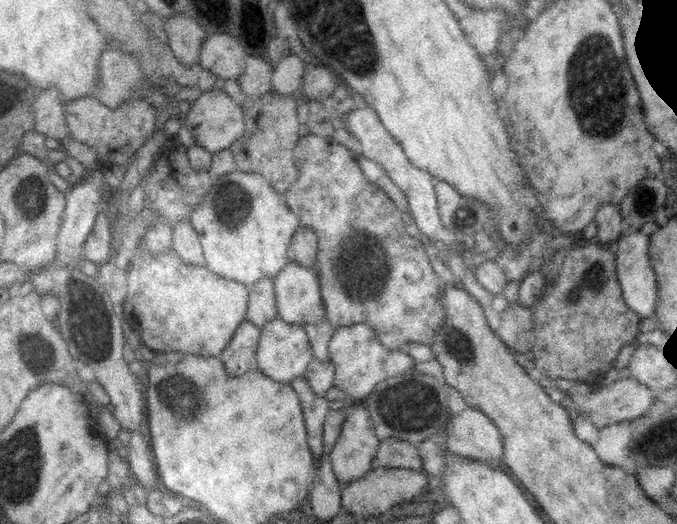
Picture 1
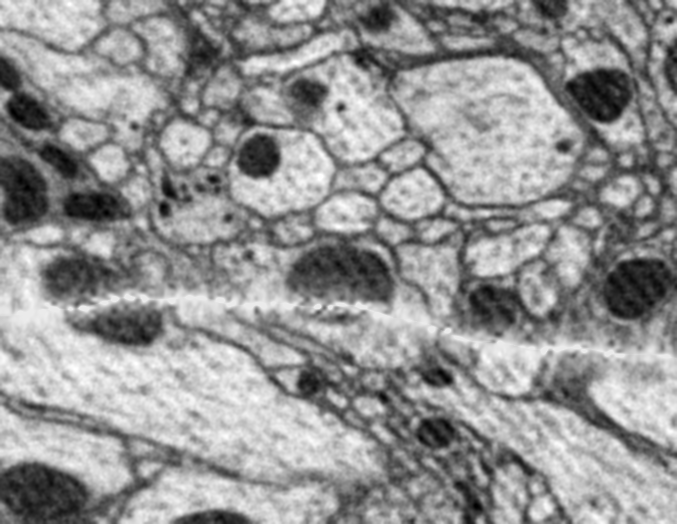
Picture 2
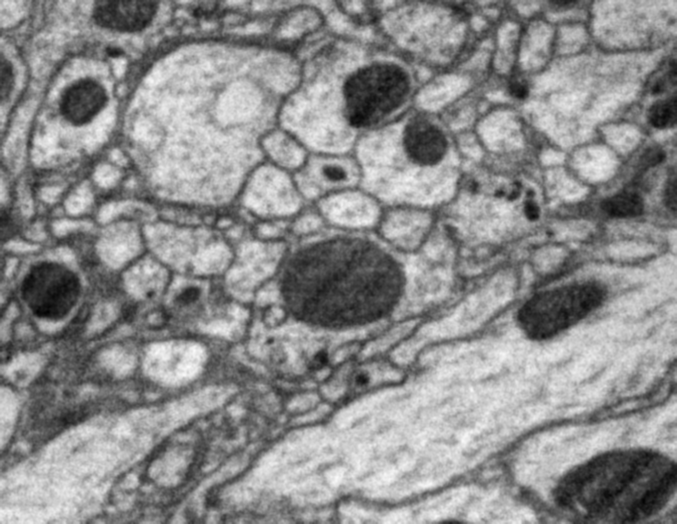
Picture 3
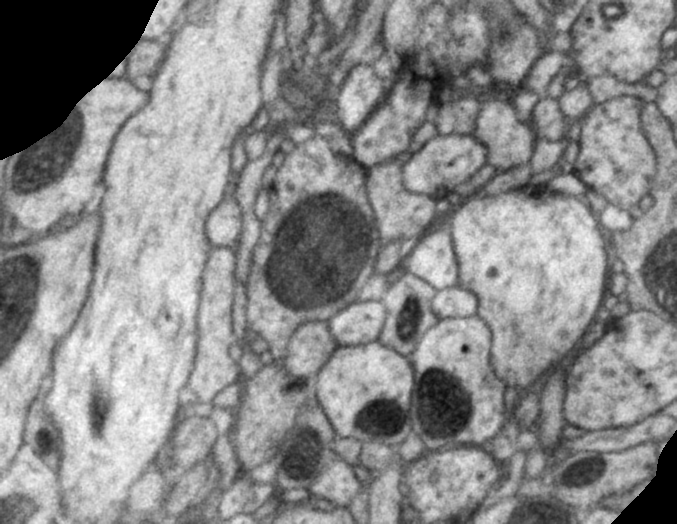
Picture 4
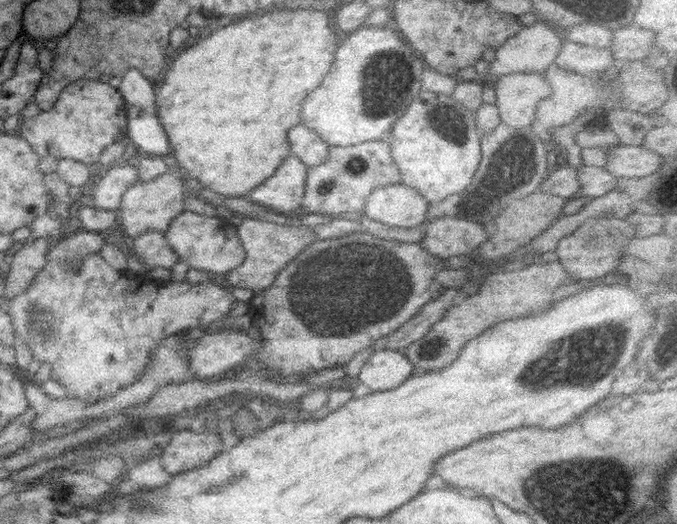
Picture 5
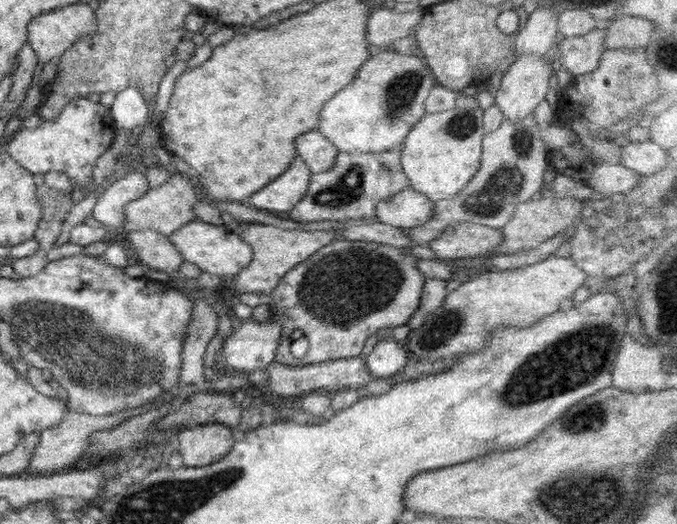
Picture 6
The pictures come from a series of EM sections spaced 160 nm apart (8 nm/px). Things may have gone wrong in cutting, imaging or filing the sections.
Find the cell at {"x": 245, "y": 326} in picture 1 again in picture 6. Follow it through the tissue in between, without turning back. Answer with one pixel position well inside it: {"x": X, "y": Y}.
{"x": 314, "y": 148}

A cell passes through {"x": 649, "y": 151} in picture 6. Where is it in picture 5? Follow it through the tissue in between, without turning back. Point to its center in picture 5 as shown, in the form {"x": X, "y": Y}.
{"x": 626, "y": 162}

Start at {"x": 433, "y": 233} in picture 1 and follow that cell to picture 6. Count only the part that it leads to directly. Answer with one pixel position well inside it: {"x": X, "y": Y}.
{"x": 517, "y": 298}

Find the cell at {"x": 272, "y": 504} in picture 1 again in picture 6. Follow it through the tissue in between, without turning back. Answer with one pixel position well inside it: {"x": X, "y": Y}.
{"x": 234, "y": 121}

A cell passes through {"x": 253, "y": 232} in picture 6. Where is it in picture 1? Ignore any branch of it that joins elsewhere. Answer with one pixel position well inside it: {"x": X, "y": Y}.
{"x": 360, "y": 360}

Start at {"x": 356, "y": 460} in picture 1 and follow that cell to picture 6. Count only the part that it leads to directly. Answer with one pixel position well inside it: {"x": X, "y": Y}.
{"x": 217, "y": 252}

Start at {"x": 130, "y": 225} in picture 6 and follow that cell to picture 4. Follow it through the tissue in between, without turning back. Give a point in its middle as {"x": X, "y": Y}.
{"x": 508, "y": 138}

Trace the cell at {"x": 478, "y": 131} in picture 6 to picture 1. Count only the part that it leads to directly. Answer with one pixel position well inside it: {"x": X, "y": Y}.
{"x": 244, "y": 225}

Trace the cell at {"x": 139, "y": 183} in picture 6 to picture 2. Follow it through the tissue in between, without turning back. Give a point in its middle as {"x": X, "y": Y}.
{"x": 622, "y": 192}

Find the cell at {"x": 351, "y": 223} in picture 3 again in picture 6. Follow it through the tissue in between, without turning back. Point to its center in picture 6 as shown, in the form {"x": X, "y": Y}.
{"x": 407, "y": 211}

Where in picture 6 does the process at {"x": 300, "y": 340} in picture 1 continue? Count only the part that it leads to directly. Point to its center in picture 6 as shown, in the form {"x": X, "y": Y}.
{"x": 282, "y": 195}

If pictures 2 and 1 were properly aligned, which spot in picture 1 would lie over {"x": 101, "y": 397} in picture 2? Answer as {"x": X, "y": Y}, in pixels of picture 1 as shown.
{"x": 432, "y": 15}

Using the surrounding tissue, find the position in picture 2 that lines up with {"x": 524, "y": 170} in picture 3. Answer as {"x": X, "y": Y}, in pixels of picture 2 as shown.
{"x": 159, "y": 168}

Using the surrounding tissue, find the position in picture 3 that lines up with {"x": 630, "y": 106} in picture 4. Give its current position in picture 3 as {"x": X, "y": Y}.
{"x": 30, "y": 143}

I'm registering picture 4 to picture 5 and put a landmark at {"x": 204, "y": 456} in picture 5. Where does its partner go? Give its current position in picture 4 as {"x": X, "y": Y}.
{"x": 289, "y": 37}

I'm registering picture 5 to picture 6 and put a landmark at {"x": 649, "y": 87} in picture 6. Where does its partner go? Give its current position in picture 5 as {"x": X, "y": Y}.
{"x": 671, "y": 95}

